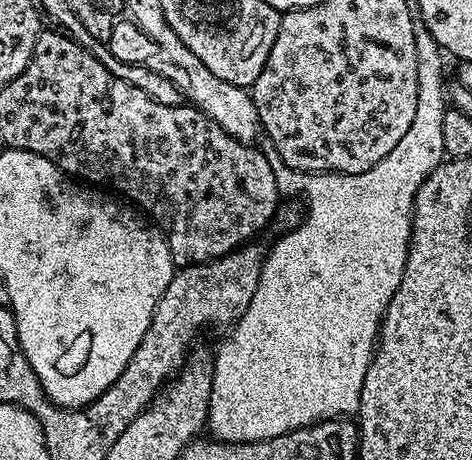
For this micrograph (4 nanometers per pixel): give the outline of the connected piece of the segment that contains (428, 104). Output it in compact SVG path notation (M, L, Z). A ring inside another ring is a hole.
M423 25L416 28L416 56L418 57L418 105L414 109L414 121L410 121L410 129L406 129L406 137L402 137L402 141L398 141L398 145L394 145L394 149L390 149L390 153L386 153L386 157L382 157L382 161L378 161L378 165L374 165L357 175L299 171L290 165L286 165L286 161L282 161L282 157L274 149L274 141L267 138L263 140L262 150L266 161L270 161L270 169L274 169L274 181L278 185L281 196L300 197L296 195L304 195L305 200L303 199L303 202L306 204L306 214L293 231L283 232L279 236L281 239L273 245L272 251L270 247L270 250L265 254L264 268L260 274L258 289L254 289L254 301L250 301L250 305L244 310L242 317L236 320L234 326L227 332L227 335L229 334L228 340L220 348L218 346L215 348L216 364L214 365L214 381L212 382L212 400L210 401L206 424L207 430L215 438L226 443L253 443L259 439L278 437L287 431L308 427L311 423L320 423L324 419L348 417L359 412L362 380L364 380L364 374L376 350L380 322L384 319L386 309L390 305L406 269L406 257L412 236L412 206L416 200L416 194L422 185L422 181L426 181L426 177L430 177L433 169L440 166L446 159L442 145L442 117L446 117L450 103L446 98L446 84L444 85L445 56L442 54L440 46L434 41L434 37L430 37L430 33Z

